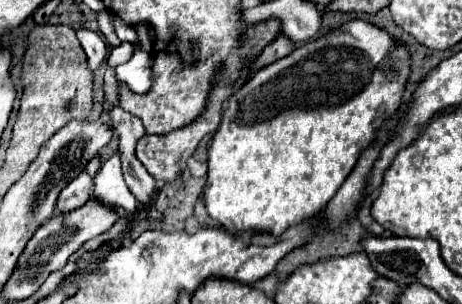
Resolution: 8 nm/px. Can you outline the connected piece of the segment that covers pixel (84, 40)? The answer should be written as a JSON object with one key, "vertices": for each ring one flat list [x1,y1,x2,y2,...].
{"vertices":[[78,29,78,41,80,41,80,45,84,47,84,51,88,55,88,67,90,67,90,71,98,71,102,67,100,63,108,55,106,41,98,33,88,31,88,29]]}

